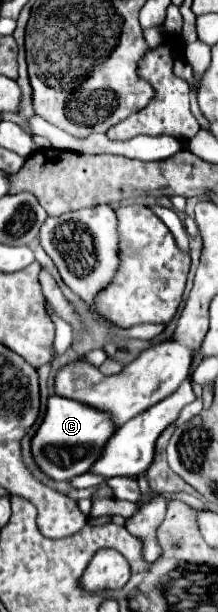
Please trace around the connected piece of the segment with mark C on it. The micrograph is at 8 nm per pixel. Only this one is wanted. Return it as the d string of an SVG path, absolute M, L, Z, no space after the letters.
M53 395L47 403L47 415L31 443L33 457L41 471L47 473L51 479L69 481L89 471L89 467L101 457L101 451L105 449L109 437L113 437L113 431L117 431L117 425L107 411Z

